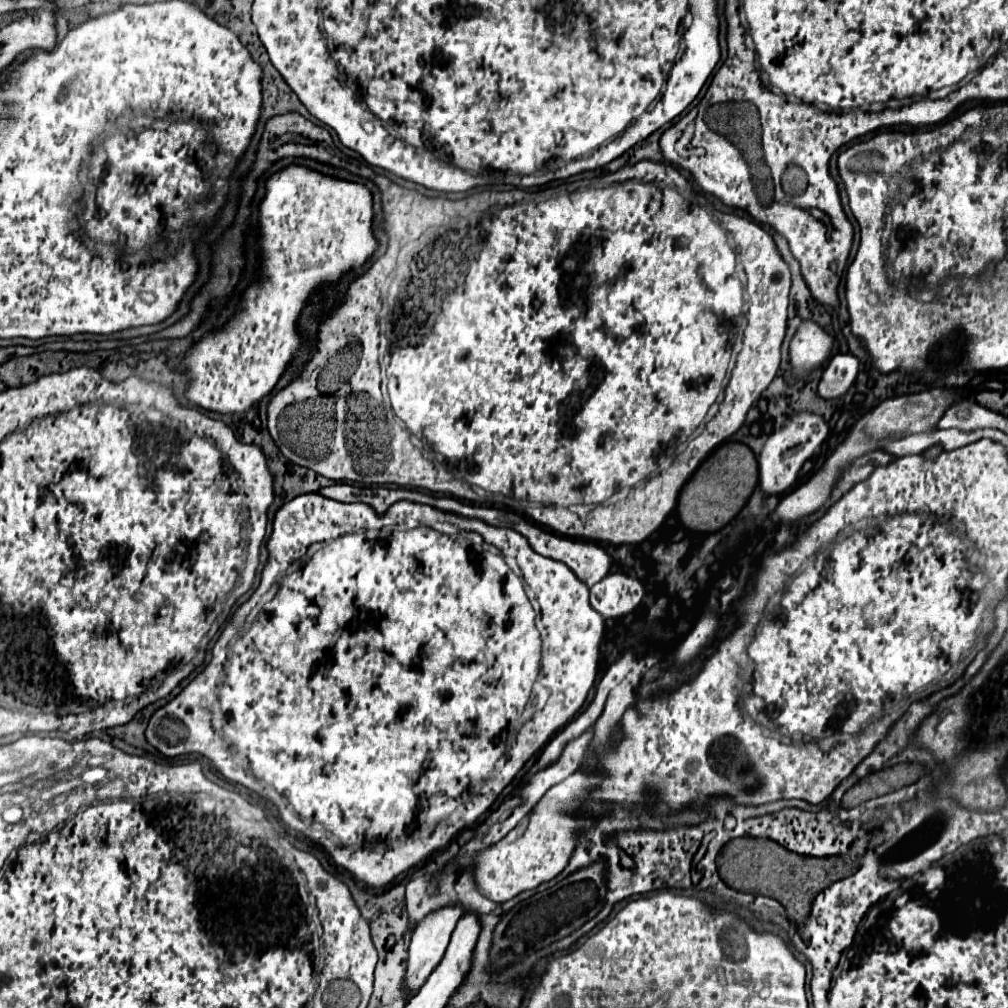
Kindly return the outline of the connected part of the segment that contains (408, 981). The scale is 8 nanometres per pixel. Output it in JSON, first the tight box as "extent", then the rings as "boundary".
{"extent":[402,905,464,997],"boundary":[[[450,905],[450,907],[440,909],[438,913],[430,913],[430,917],[426,917],[422,921],[422,925],[418,925],[418,929],[414,929],[410,949],[408,949],[408,965],[406,965],[406,973],[404,973],[404,981],[402,981],[404,997],[412,997],[414,993],[418,993],[418,989],[426,983],[426,977],[430,977],[430,973],[442,961],[446,945],[450,941],[450,933],[454,931],[454,925],[458,923],[458,917],[462,917],[462,913],[464,913],[462,905]]]}

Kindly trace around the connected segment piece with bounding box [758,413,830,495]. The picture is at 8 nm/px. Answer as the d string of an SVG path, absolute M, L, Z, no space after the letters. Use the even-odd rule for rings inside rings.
M798 413L794 415L778 433L774 433L762 453L760 453L760 481L758 487L766 493L766 495L782 495L784 491L788 491L792 487L792 483L798 477L800 467L804 465L804 461L810 458L815 451L820 448L830 434L828 423L823 417L814 413Z

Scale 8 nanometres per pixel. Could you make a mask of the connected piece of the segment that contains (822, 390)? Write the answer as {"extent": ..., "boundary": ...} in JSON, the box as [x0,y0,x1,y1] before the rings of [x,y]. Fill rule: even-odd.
{"extent":[817,353,858,399],"boundary":[[[852,353],[834,355],[824,367],[817,394],[824,399],[835,399],[844,395],[852,387],[856,371],[858,371],[858,359]]]}

